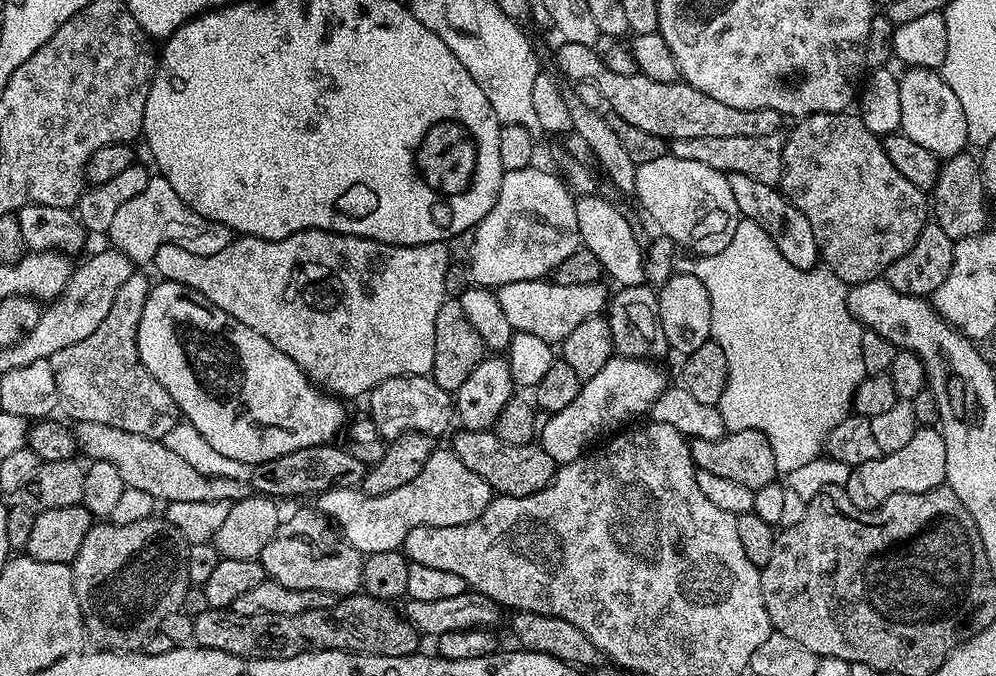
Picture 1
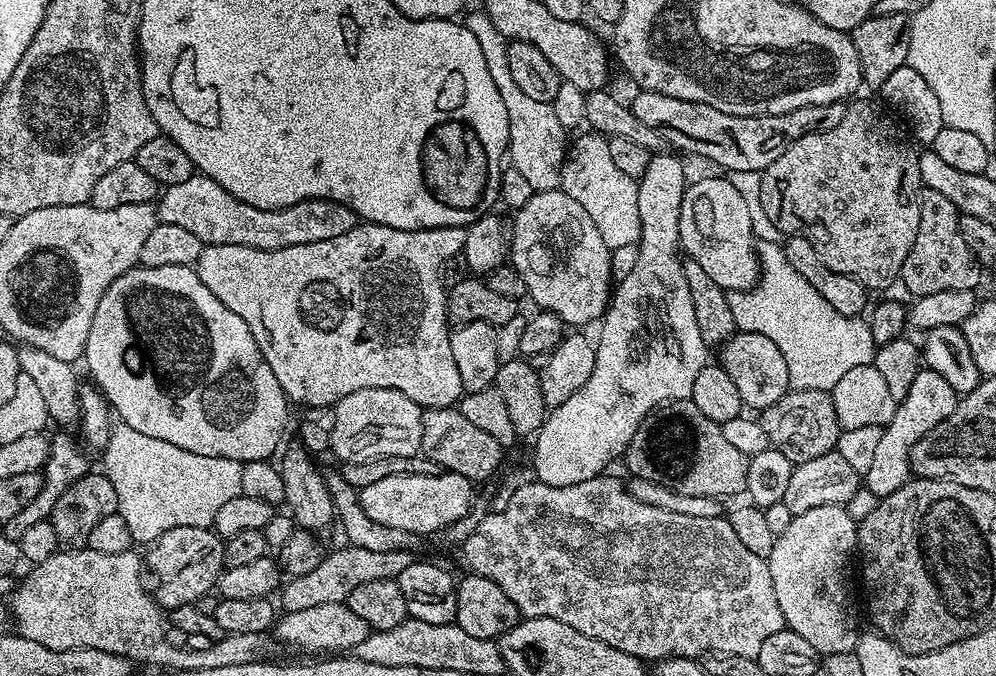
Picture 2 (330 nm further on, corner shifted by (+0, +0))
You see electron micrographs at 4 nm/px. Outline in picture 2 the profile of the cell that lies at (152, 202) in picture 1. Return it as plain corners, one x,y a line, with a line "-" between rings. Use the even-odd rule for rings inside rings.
199,174
186,178
186,182
169,184
159,193
158,220
161,224
183,226
206,246
241,244
258,250
278,250
286,246
338,238
355,228
358,223
355,212
333,200
303,200
289,208
262,210
234,198
234,194
222,190
218,182

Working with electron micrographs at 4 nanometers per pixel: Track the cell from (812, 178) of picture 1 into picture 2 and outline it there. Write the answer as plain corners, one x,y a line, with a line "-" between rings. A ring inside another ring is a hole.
849,103
845,107
844,117
842,122
838,122
838,126
827,128
821,132
811,132
798,138
789,146
786,154
782,154
782,158
770,162
770,166
765,168
759,177
759,180
761,179
760,208
764,211
765,218
778,231
784,232
783,234
799,234
806,237
814,246
814,250
818,250
818,258
822,258
822,262
826,262
826,266
830,266
830,270
854,278
866,290
873,290
872,288
884,288
892,279
895,281
899,277
902,266
906,262
906,254
910,254
910,250
914,246
914,238
918,234
918,222
920,221
920,190
922,185
917,149
906,139
901,125
891,115
888,115
889,117
883,116
872,104
851,104

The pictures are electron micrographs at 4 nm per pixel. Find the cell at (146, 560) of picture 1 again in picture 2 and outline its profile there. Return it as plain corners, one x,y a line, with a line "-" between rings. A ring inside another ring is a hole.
178,526
162,534
147,549
146,568
156,579
154,595
164,610
175,610
187,604
196,604
208,591
217,587
220,573
224,571
225,541
211,527

